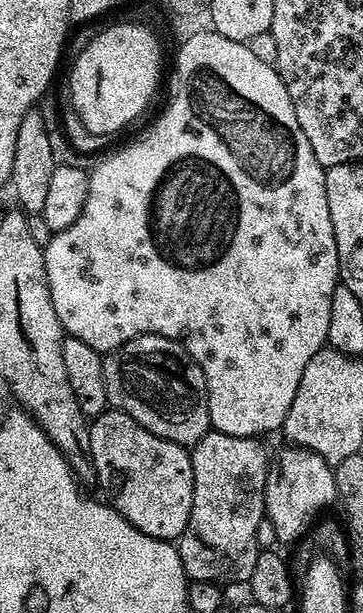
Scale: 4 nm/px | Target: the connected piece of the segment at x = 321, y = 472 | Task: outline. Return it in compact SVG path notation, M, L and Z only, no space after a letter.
M287 448L280 455L273 457L268 463L266 472L266 488L264 489L264 512L274 524L274 536L277 543L296 542L300 537L307 535L313 529L314 523L321 517L323 506L328 506L337 501L336 475L333 467L322 456L318 456L313 450L301 450L299 448Z

